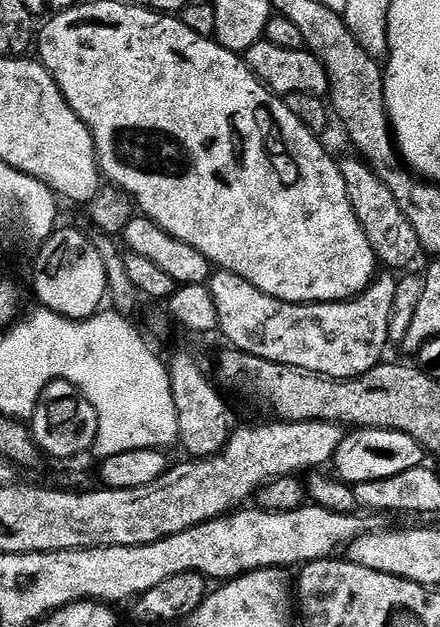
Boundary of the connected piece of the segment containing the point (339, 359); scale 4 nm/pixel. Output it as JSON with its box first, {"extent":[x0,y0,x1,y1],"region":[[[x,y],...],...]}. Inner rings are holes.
{"extent":[206,269,398,378],"region":[[[217,269],[206,285],[218,310],[219,333],[224,333],[227,345],[241,350],[251,358],[277,362],[283,366],[306,368],[328,378],[357,378],[381,365],[384,349],[390,346],[390,308],[394,308],[394,292],[398,278],[392,272],[380,272],[372,283],[354,298],[344,302],[283,302],[242,280],[229,270]]]}

